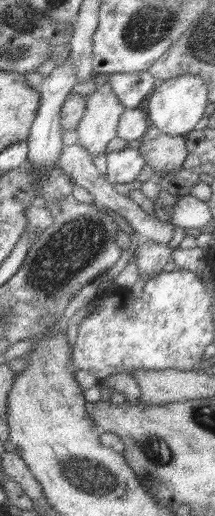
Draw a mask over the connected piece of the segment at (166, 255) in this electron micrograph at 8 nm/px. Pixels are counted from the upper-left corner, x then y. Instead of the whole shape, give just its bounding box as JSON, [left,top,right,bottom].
[135,240,173,279]

